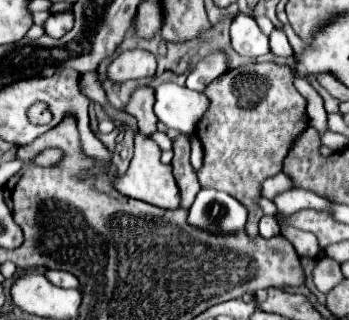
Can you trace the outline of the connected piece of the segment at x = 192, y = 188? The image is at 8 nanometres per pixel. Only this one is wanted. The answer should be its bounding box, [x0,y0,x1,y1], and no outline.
[172,134,200,208]

